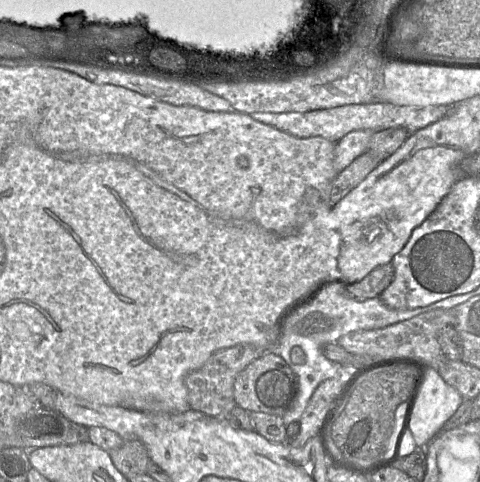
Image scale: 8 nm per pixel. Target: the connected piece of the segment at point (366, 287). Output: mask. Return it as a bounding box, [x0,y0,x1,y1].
[346,263,394,301]

